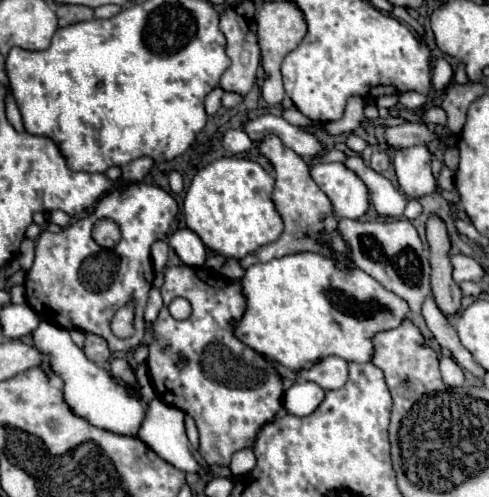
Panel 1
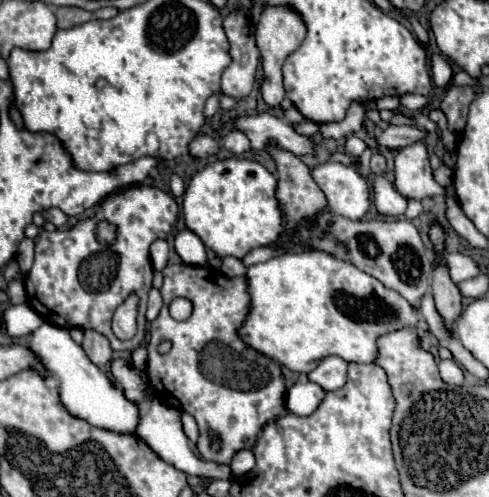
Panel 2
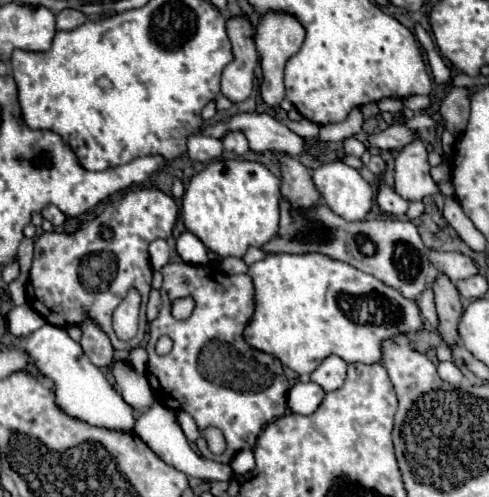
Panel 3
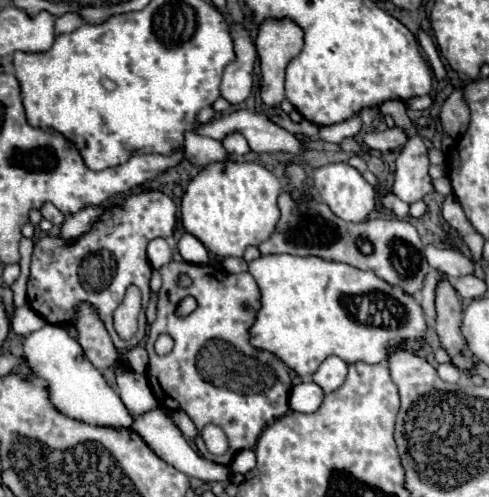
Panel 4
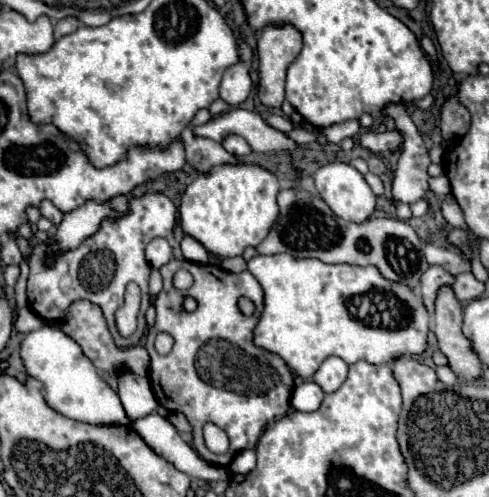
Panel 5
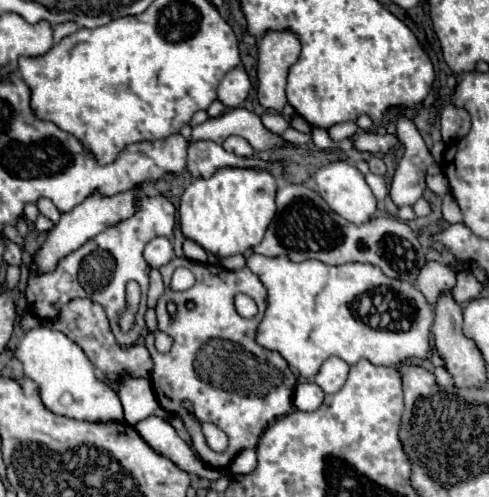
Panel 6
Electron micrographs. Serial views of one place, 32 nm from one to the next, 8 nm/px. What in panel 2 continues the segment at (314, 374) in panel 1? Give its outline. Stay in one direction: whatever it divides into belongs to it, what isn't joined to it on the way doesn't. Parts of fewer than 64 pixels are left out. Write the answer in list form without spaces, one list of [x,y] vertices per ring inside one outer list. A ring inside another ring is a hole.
[[[340,356],[324,358],[312,372],[308,372],[308,380],[318,382],[324,390],[338,390],[346,384],[348,376],[348,362]]]

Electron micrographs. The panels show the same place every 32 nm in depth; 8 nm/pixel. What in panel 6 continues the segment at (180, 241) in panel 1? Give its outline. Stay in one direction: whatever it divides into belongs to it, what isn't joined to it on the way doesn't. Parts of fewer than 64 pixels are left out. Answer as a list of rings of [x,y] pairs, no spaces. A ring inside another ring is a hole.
[[[186,238],[184,244],[182,244],[182,248],[184,248],[184,256],[186,256],[188,260],[194,260],[194,262],[206,262],[206,250],[204,250],[200,244],[196,244],[194,240]]]

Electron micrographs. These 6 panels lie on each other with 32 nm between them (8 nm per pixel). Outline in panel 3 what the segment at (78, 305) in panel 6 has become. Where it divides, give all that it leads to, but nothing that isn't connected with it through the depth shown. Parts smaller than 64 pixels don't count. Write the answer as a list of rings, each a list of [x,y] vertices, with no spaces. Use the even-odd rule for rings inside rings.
[[[84,322],[84,324],[80,324],[80,328],[82,328],[80,344],[82,344],[86,356],[90,358],[90,362],[98,368],[110,366],[114,348],[112,348],[108,336],[104,332],[100,332],[100,328],[96,328],[96,324],[92,324],[92,322]],[[142,346],[130,352],[130,364],[132,364],[134,370],[140,372],[140,374],[146,372],[146,360],[148,360],[148,354],[146,354],[146,350],[144,350]]]

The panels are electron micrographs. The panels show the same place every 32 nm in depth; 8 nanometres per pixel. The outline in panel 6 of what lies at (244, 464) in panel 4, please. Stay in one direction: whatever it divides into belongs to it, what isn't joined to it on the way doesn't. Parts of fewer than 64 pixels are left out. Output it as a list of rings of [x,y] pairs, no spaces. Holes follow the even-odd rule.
[[[254,450],[240,452],[230,464],[232,474],[250,474],[254,468],[256,468],[256,452]]]

